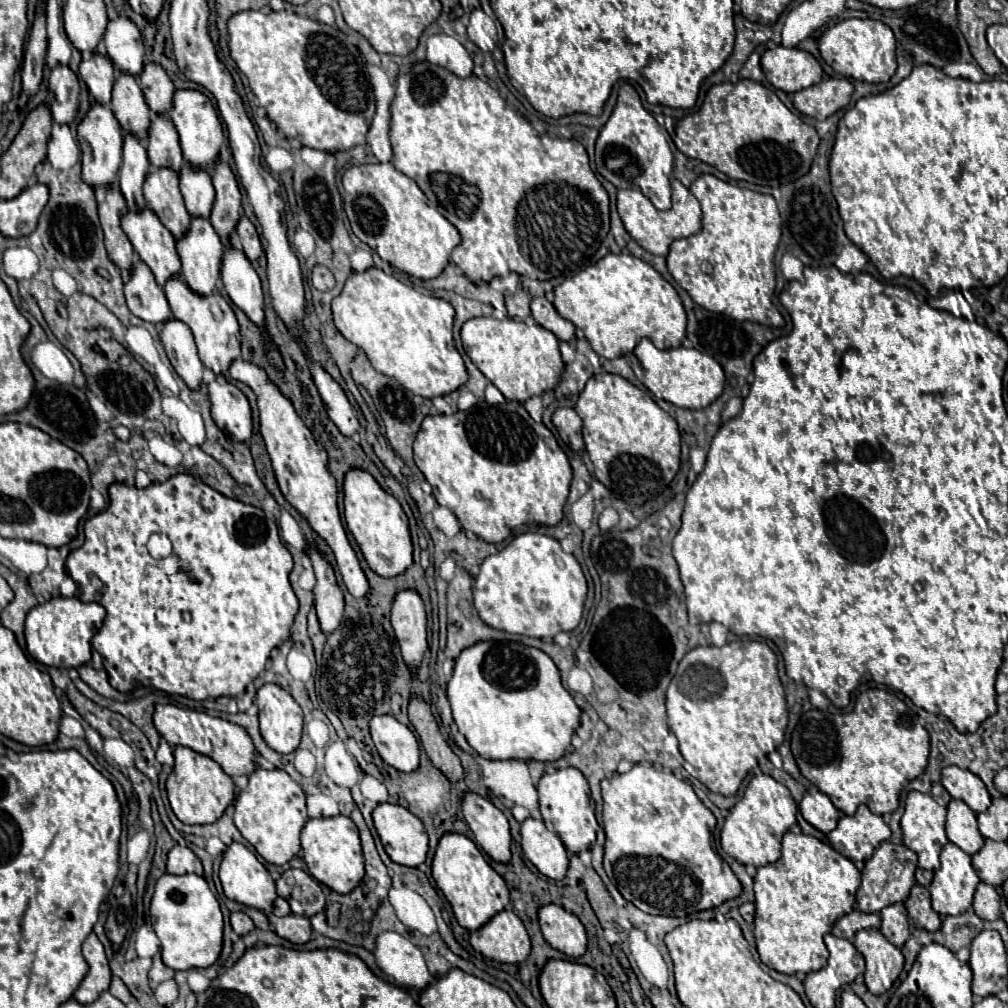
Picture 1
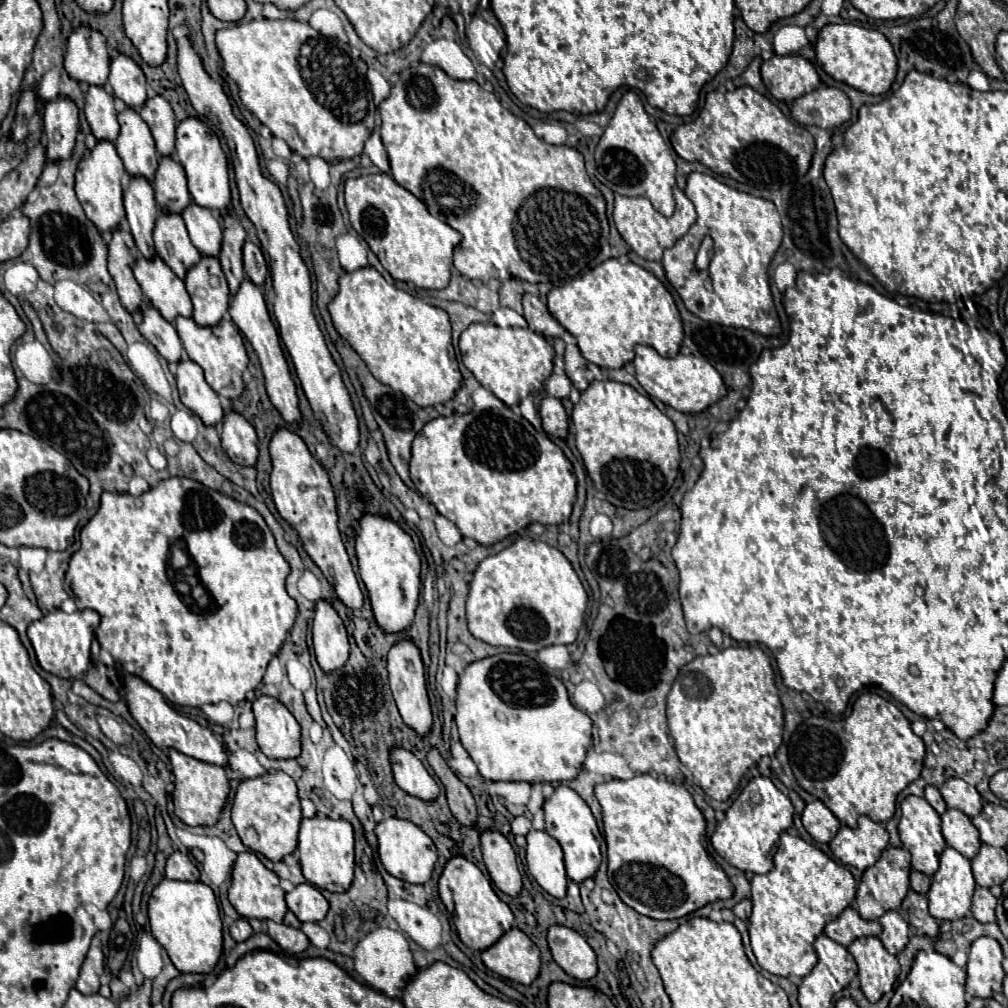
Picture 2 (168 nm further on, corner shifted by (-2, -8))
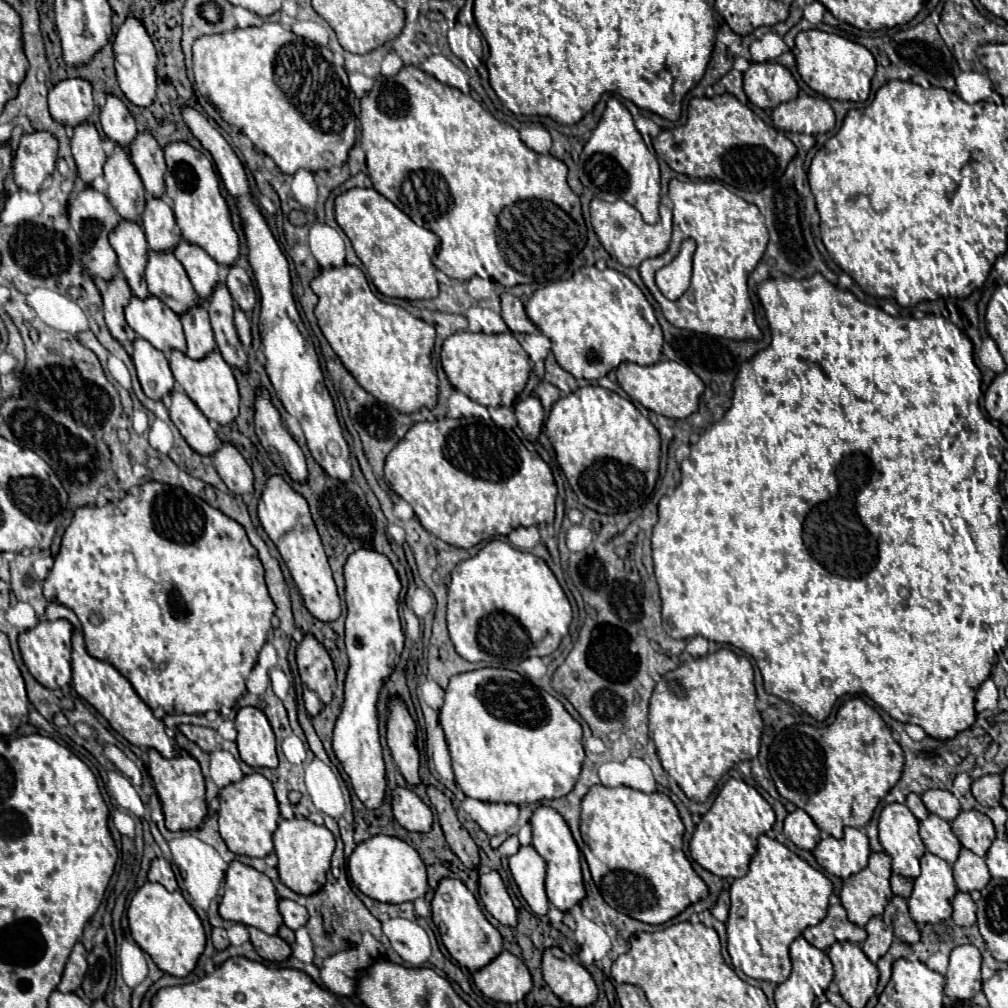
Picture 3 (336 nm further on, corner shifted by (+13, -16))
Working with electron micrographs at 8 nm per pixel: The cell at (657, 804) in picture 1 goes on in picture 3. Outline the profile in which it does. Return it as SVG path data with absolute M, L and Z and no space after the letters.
M602 784L592 786L582 800L580 834L584 840L582 852L590 866L592 880L596 882L602 898L614 910L646 924L664 924L670 918L678 916L682 910L686 910L690 904L708 898L708 886L694 872L692 864L682 852L684 824L678 816L674 802L666 794L662 792L644 794L628 786L618 786L618 788L608 788Z

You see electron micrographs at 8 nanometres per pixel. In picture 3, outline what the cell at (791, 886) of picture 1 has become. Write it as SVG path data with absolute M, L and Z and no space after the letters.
M760 836L748 874L730 886L730 914L726 920L728 954L732 966L746 976L768 982L784 982L790 974L788 948L804 928L818 924L828 910L832 882L808 862L798 858L778 840Z

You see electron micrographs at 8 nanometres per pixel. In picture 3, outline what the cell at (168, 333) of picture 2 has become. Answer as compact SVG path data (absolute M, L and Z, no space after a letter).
M142 338L134 340L134 354L132 354L136 374L144 394L152 400L164 400L174 390L174 376L168 366L168 358L164 352L152 348Z

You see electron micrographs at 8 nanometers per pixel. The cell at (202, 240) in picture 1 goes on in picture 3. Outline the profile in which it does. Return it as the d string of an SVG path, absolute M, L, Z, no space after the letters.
M204 302L202 306L190 310L188 314L182 316L182 326L184 326L184 334L186 334L186 342L188 342L188 350L186 354L192 358L192 360L202 360L204 356L208 356L210 352L216 350L216 342L214 342L214 332L212 332L212 326L210 326L210 320L208 320L208 312L204 308Z

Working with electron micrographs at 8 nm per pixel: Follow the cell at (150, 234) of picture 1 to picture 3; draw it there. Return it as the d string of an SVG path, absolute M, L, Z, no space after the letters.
M132 296L126 308L126 322L140 338L148 340L164 354L170 354L172 350L186 352L180 318L162 300L154 296L148 300L138 300Z

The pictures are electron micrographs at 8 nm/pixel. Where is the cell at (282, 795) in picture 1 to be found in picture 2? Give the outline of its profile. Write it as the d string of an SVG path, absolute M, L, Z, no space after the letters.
M271 770L259 778L243 780L237 788L231 812L239 838L249 850L263 854L271 862L281 862L287 854L293 854L297 850L301 804L295 780L285 772Z

